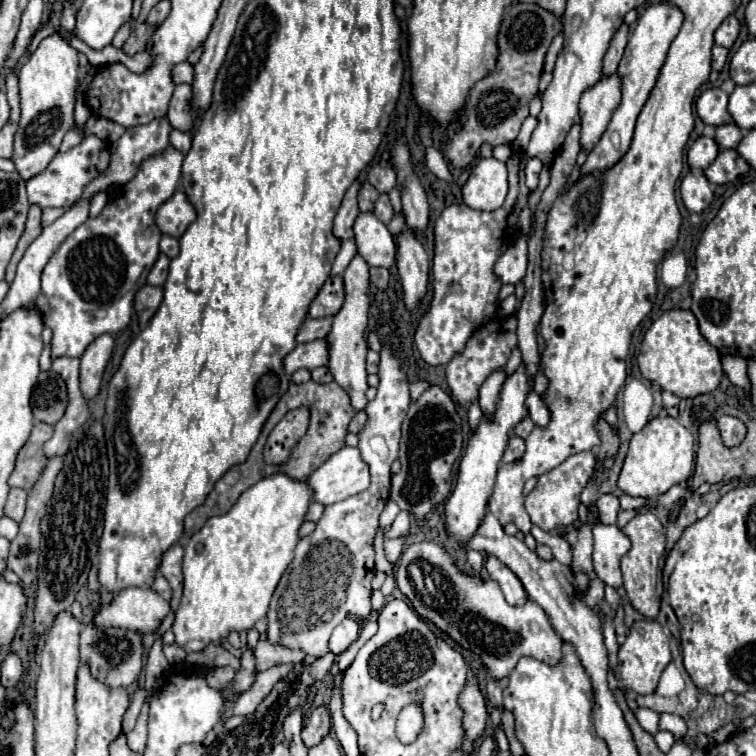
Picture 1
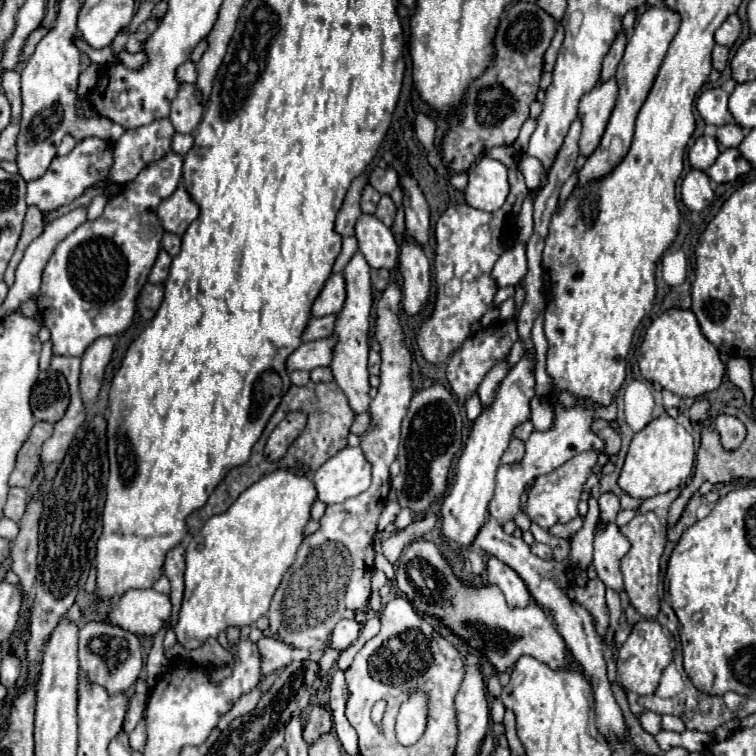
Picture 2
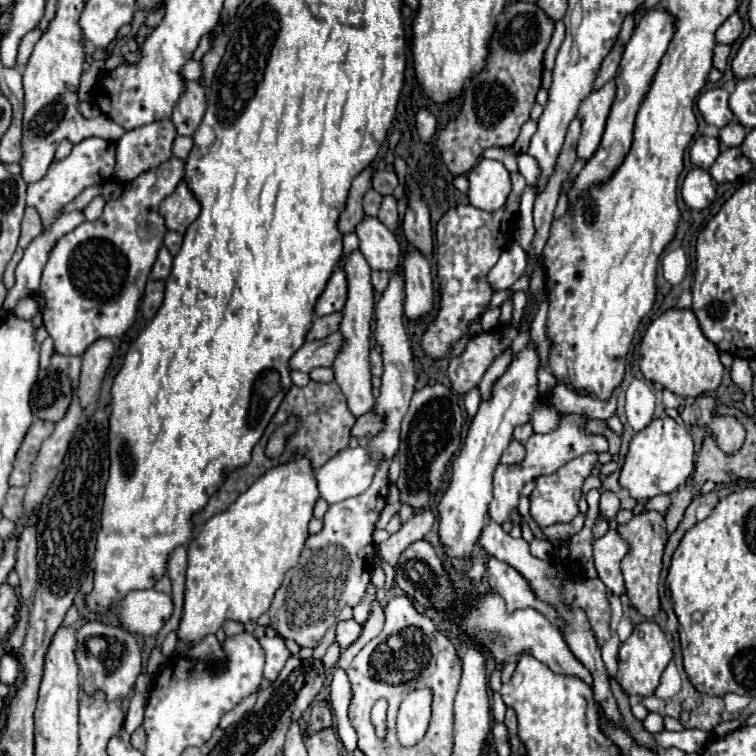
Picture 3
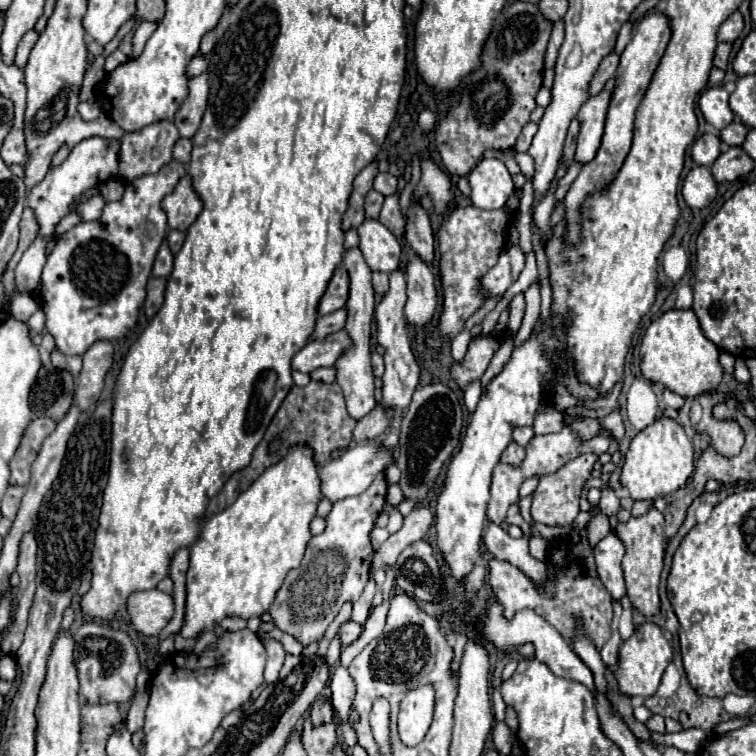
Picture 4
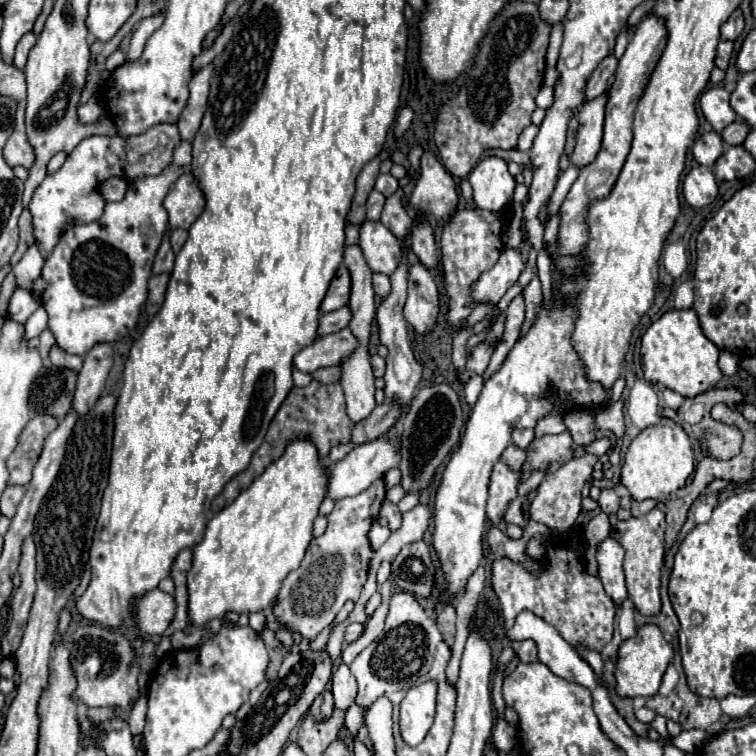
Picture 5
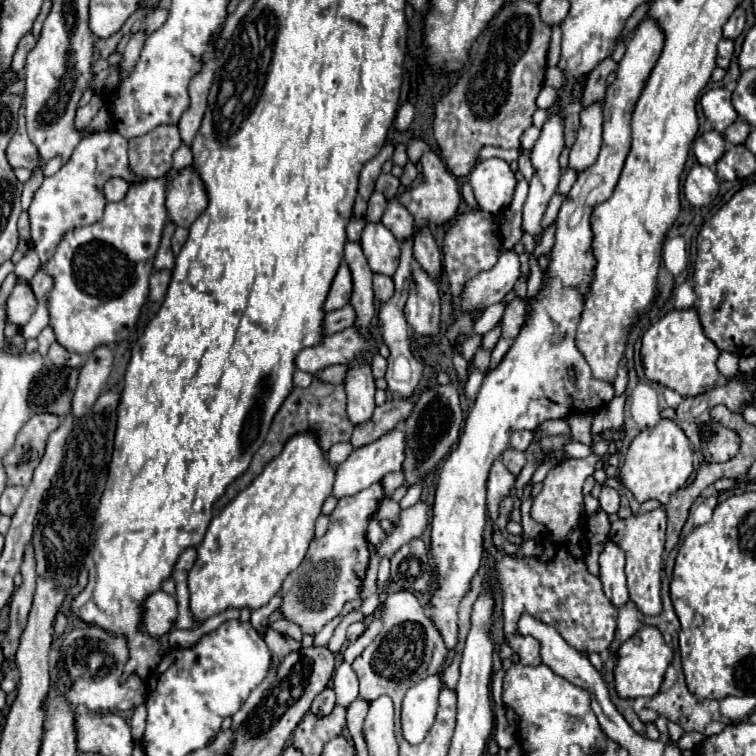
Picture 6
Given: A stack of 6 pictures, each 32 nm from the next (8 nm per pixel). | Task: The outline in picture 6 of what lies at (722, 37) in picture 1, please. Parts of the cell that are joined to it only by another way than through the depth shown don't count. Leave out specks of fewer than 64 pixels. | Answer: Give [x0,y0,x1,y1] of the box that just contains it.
[722,6,746,40]

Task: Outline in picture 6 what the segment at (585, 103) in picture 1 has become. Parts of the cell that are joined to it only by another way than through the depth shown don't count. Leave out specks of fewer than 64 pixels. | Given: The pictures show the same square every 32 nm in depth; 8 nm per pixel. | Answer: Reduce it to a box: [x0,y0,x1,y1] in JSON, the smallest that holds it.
[570,102,602,172]

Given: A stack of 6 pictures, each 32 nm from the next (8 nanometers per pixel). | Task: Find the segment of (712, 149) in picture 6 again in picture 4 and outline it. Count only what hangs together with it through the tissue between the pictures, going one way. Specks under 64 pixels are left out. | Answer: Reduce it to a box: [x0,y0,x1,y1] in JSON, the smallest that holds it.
[692,134,720,168]

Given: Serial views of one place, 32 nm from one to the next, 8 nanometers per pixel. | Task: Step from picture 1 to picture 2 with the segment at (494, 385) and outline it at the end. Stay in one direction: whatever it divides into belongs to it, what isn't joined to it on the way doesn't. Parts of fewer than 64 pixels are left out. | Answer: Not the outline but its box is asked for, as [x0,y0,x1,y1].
[478,362,508,406]

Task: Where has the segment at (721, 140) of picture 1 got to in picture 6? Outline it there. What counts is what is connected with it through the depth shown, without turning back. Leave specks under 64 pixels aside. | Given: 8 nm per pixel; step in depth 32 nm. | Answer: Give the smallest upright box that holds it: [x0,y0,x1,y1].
[724,120,750,144]

